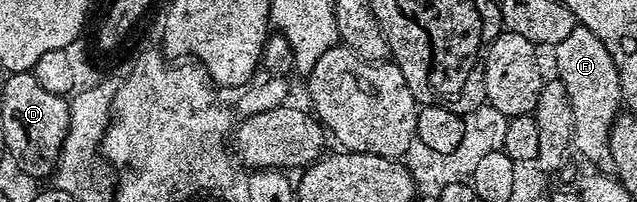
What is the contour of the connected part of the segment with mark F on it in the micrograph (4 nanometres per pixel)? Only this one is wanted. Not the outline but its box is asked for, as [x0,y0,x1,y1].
[553,24,621,168]

